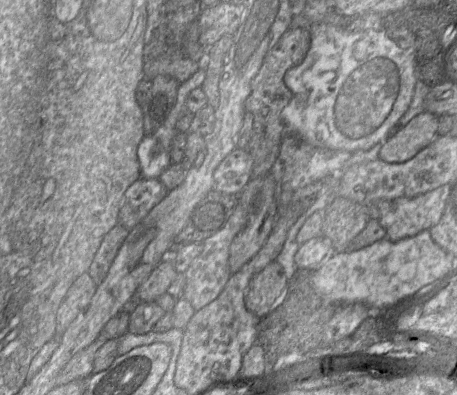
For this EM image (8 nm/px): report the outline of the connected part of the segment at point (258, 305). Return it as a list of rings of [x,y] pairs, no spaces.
[[[276,260],[257,273],[249,284],[246,306],[258,318],[271,313],[288,292],[288,283],[283,267]]]

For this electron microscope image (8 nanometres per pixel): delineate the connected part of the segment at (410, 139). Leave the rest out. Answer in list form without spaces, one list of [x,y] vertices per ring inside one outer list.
[[[424,111],[412,118],[393,137],[386,140],[379,152],[379,158],[388,163],[404,163],[427,147],[438,136],[438,117]]]

